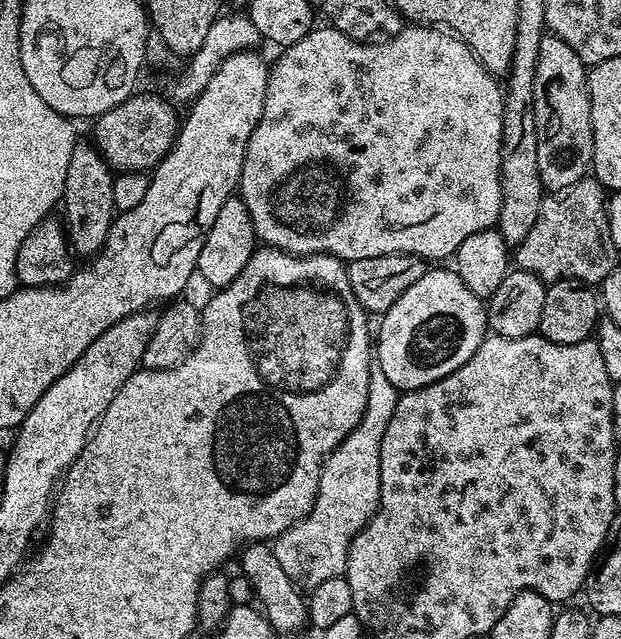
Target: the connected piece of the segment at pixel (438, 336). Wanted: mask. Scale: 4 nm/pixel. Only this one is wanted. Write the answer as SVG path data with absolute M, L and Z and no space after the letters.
M434 266L419 280L412 282L400 298L381 317L382 325L376 328L376 367L384 370L388 382L402 392L411 392L428 386L440 378L452 375L457 368L464 366L472 354L488 335L486 322L487 305L483 297L472 294L464 282L460 282L457 272L446 266Z

